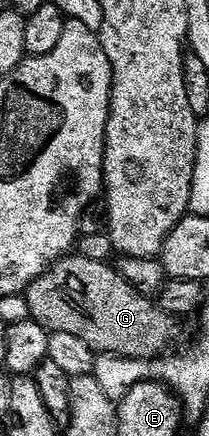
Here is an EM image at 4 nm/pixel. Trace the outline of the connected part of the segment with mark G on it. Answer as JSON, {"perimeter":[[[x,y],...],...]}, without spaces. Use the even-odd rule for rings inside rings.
{"perimeter":[[[78,254],[67,255],[51,265],[31,287],[25,289],[23,295],[30,317],[39,322],[39,326],[50,333],[66,333],[81,338],[94,354],[122,356],[124,360],[155,360],[168,353],[172,349],[169,347],[181,336],[178,317],[168,316],[144,292],[127,282],[127,278],[123,278],[123,274],[109,262],[91,261]]]}

